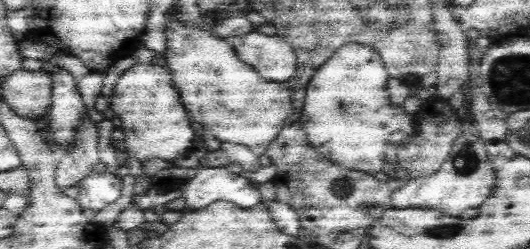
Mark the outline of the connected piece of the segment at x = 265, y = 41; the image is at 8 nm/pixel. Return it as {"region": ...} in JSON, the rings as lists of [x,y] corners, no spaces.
{"region":[[[253,30],[241,36],[226,38],[226,41],[235,48],[241,62],[253,66],[263,78],[285,82],[295,76],[295,51],[279,36],[259,34],[257,30]]]}

